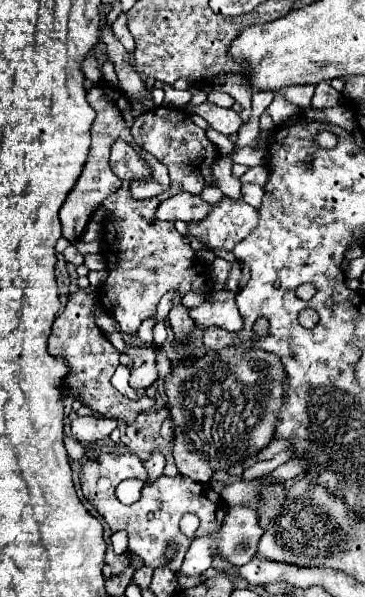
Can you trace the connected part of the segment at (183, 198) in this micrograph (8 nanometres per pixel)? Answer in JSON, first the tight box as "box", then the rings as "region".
{"box":[156,193,210,221],"region":[[[178,193],[170,199],[164,199],[158,209],[156,209],[156,217],[162,221],[200,221],[208,215],[210,211],[210,203],[206,203],[204,199],[200,199],[198,195],[192,193]]]}

